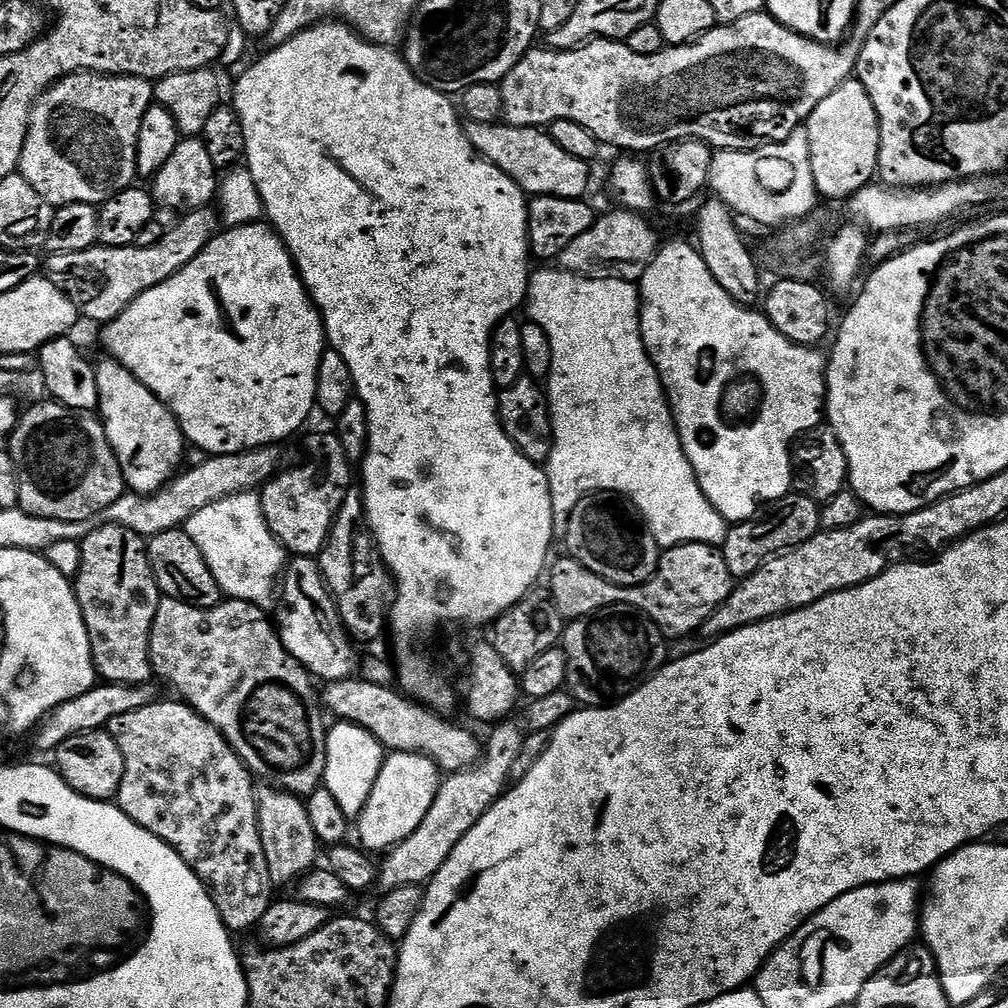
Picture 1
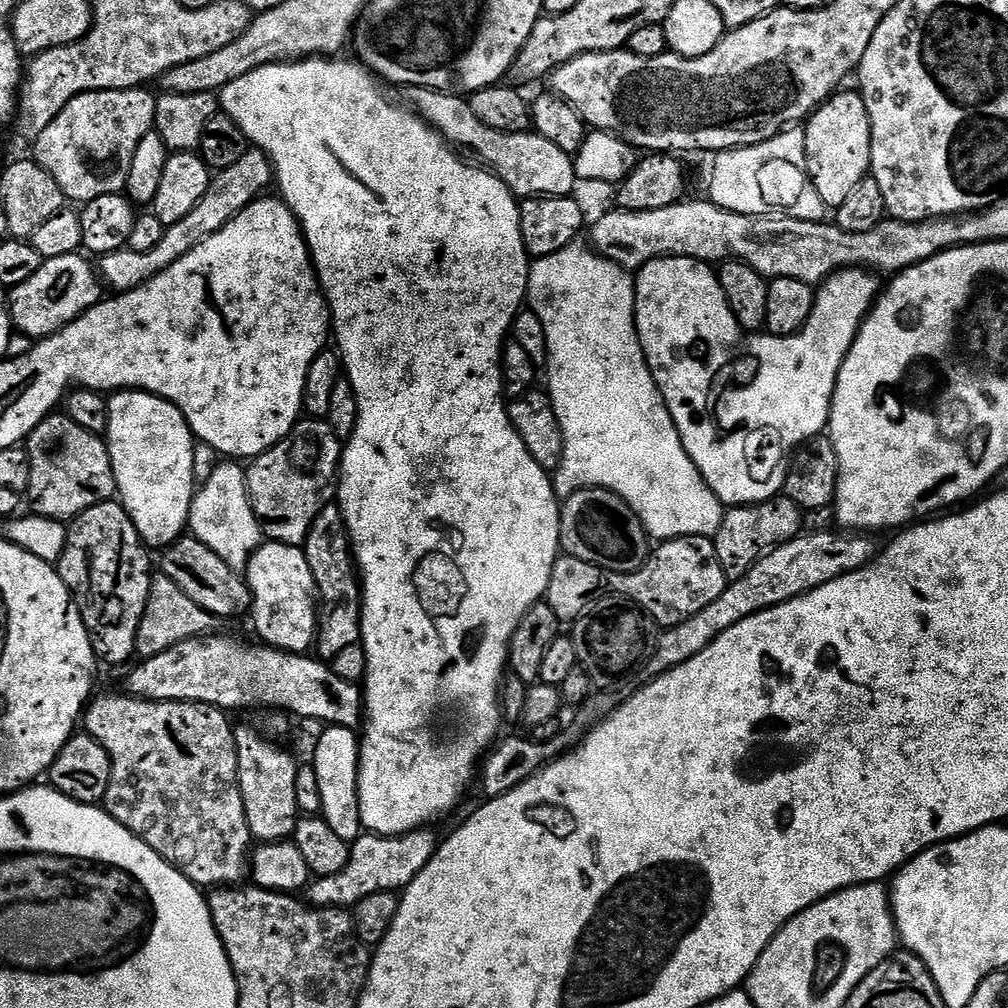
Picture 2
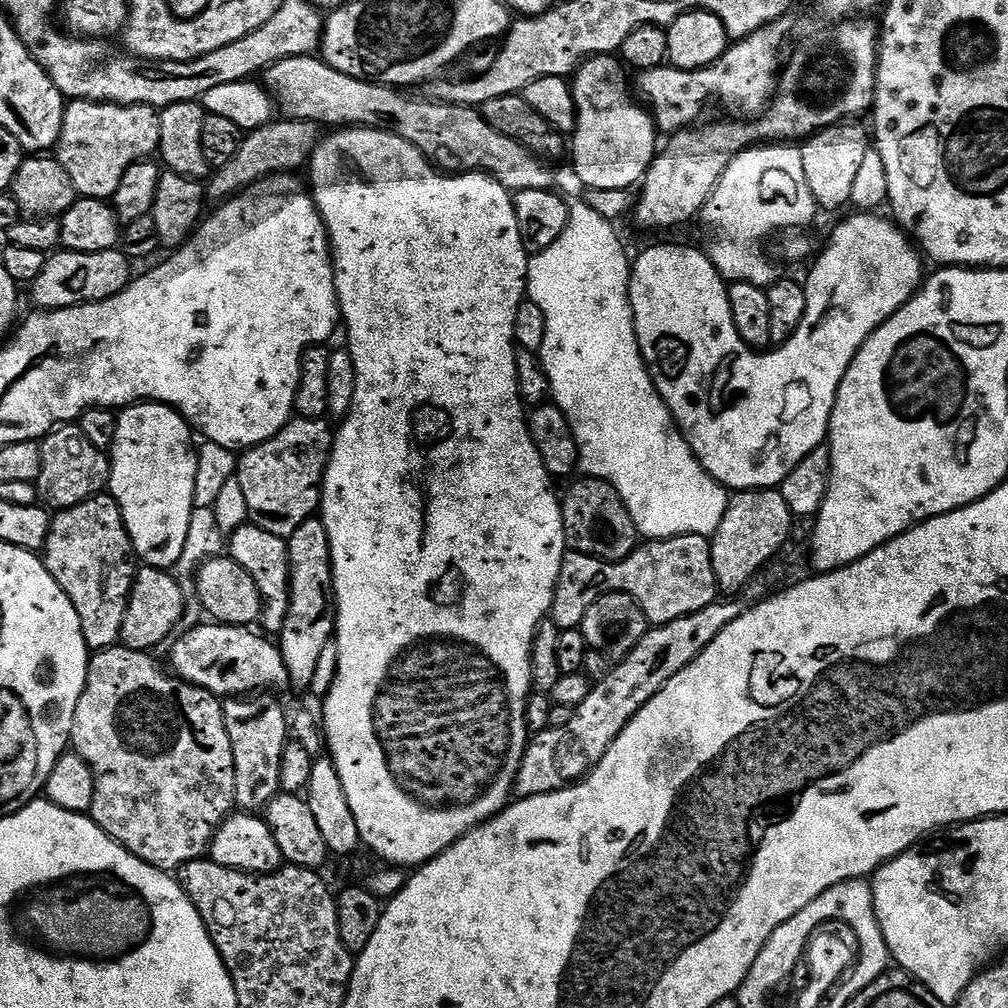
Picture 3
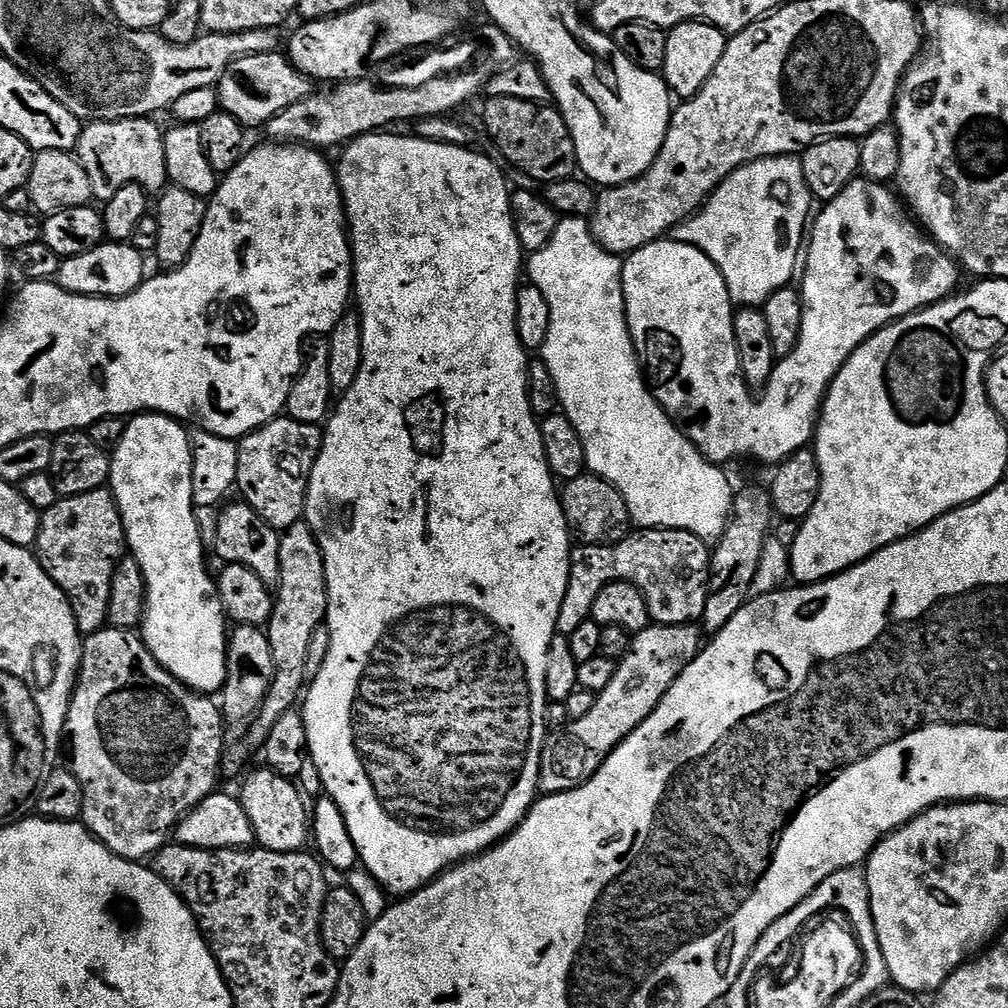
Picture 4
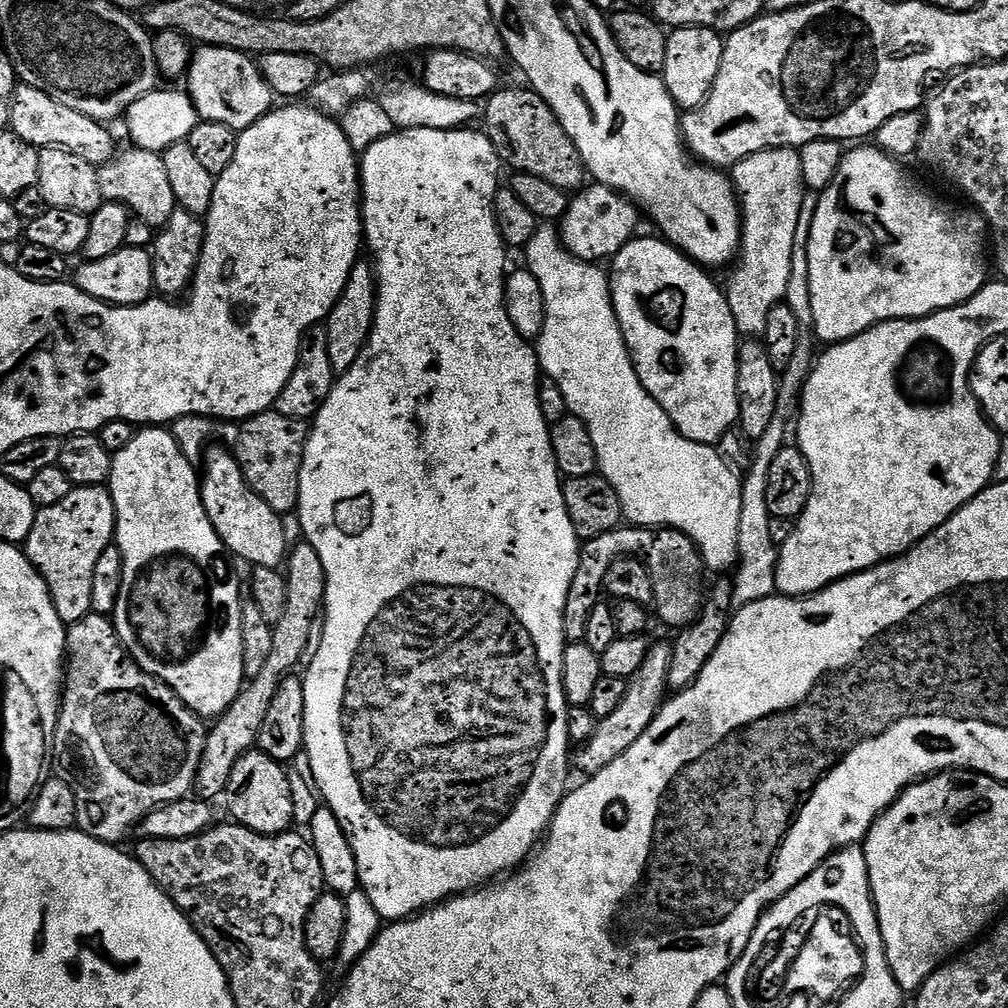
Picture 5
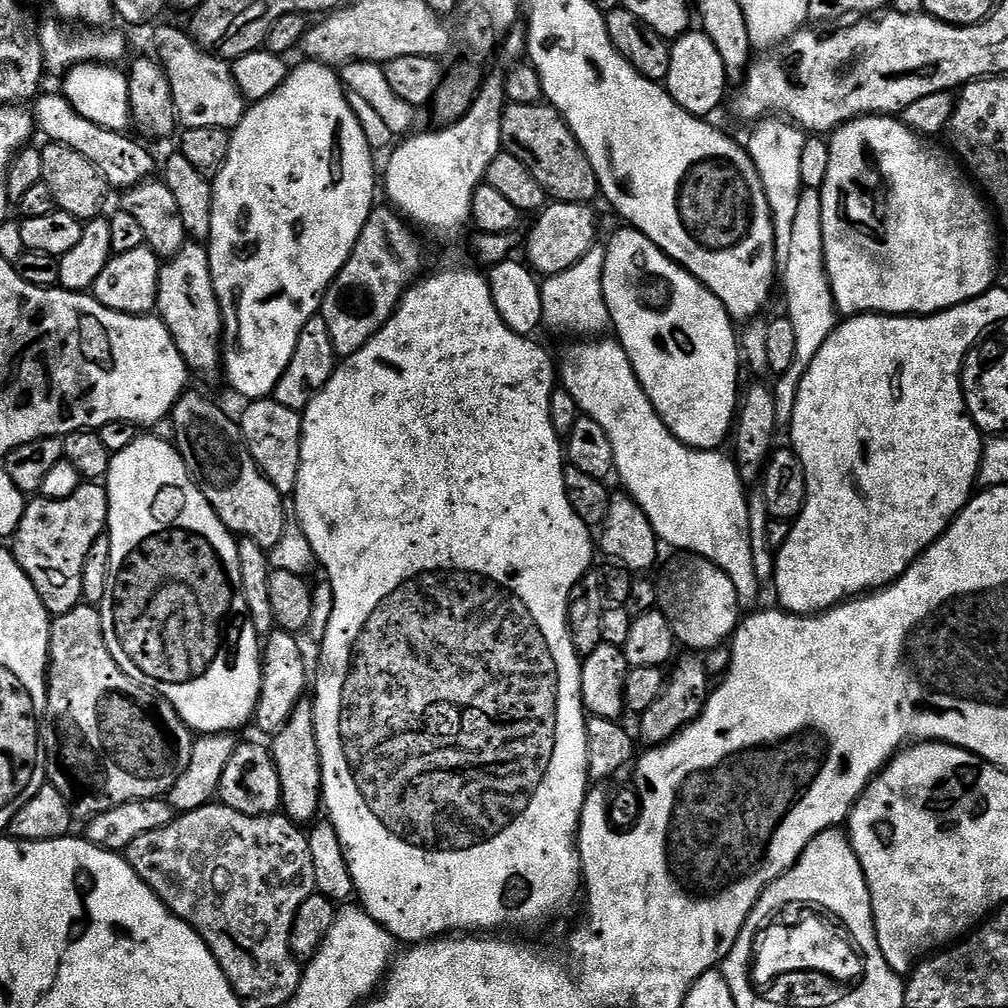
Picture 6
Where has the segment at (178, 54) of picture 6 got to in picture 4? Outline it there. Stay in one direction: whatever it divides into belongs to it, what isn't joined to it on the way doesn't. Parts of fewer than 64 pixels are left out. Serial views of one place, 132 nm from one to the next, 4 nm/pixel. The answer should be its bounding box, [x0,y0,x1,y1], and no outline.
[214,50,314,130]

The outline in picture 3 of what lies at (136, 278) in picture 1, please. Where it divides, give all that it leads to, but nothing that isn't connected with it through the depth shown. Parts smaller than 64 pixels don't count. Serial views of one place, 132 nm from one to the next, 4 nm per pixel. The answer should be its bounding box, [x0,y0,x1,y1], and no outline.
[206,118,322,202]

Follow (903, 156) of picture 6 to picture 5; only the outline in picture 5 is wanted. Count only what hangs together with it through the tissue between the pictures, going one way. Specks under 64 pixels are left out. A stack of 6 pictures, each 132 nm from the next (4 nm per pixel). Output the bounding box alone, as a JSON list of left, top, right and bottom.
[810,146,990,346]

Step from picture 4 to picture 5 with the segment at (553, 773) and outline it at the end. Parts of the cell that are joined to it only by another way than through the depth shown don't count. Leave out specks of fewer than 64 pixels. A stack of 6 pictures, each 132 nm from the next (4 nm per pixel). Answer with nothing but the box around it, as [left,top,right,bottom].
[575,643,671,777]

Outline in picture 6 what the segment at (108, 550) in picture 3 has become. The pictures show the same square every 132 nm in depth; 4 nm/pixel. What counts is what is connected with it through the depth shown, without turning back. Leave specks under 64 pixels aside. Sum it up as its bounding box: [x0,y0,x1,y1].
[10,482,108,616]

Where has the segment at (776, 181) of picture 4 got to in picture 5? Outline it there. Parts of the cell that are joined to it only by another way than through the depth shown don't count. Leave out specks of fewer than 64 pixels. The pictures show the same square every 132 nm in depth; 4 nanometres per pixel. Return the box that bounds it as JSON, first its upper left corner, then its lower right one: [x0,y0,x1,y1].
[726,148,806,338]

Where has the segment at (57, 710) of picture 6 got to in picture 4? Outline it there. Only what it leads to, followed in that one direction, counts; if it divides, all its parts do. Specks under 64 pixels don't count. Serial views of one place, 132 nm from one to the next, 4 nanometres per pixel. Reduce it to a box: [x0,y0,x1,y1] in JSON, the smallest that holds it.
[64,626,226,862]

